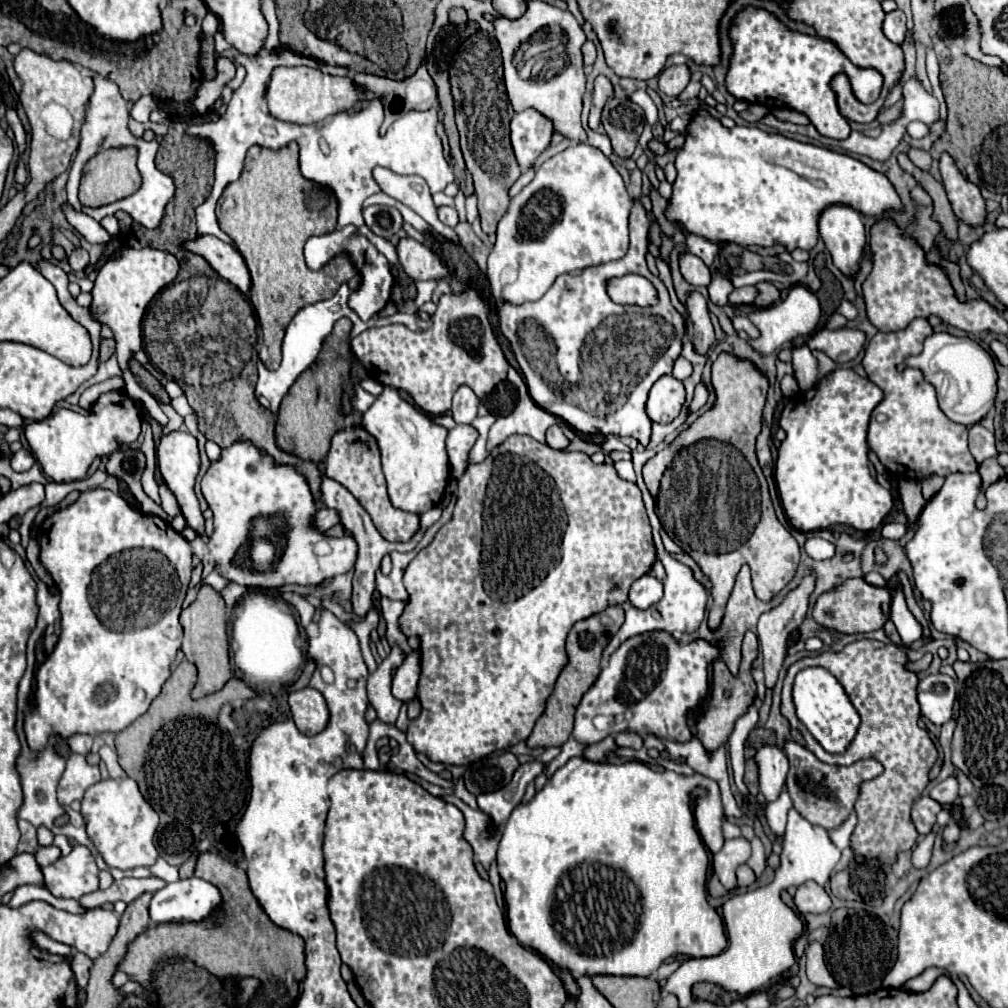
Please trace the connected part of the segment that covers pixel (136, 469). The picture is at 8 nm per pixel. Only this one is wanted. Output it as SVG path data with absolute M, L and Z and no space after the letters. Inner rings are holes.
M123 448L123 450L113 452L109 456L105 468L107 468L107 474L109 476L115 476L115 478L127 482L127 486L133 492L133 496L143 506L143 512L145 514L153 514L153 516L163 518L165 522L171 522L171 518L163 512L163 508L159 504L155 504L149 496L145 496L145 492L141 488L141 472L145 468L145 456L139 450Z

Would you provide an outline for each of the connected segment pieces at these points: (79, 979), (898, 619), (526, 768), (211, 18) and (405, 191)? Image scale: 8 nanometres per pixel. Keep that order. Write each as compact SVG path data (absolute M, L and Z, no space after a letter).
M85 954L75 956L73 974L75 974L75 982L79 988L85 988L85 984L89 982L89 966L91 966L91 958L87 958Z
M900 584L895 590L895 598L893 598L893 604L891 604L891 620L893 620L893 624L895 624L895 628L897 628L899 636L901 636L901 640L903 640L907 646L921 638L921 626L919 626L919 622L913 618L913 614L909 612Z
M537 760L527 762L527 764L521 764L521 766L517 768L517 772L513 774L513 780L511 780L511 784L517 786L515 800L521 800L527 784L529 784L531 780L535 780L535 776L539 776L541 772L543 772L543 766L541 766L541 762L537 762Z
M209 12L205 18L203 18L203 34L205 36L213 36L215 32L219 30L219 20L213 12Z
M373 168L373 178L377 180L377 184L381 186L381 190L385 194L389 194L395 200L413 208L437 234L441 234L447 240L459 242L453 228L439 222L437 206L433 204L429 186L425 184L425 180L421 176L399 176L399 174L391 172L389 168Z

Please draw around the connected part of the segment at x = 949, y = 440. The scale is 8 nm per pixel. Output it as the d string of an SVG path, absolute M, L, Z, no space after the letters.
M915 318L905 330L899 332L877 332L871 342L865 348L863 356L863 368L867 372L867 378L875 382L883 390L883 400L873 410L873 416L869 420L869 432L867 442L869 448L877 454L881 464L887 468L889 474L895 478L907 478L907 480L925 480L927 476L949 476L953 472L977 472L977 462L973 460L969 448L967 448L967 426L951 422L941 408L937 406L937 396L933 392L933 386L921 376L919 368L901 368L909 356L917 356L923 348L923 340L933 332L931 324L925 318Z

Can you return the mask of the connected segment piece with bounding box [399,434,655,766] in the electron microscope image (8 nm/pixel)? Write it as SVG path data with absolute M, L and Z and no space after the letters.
M509 436L499 448L499 452L517 452L519 456L529 456L537 466L545 468L545 472L549 472L549 476L553 476L553 480L557 482L557 490L561 494L563 500L563 508L567 512L567 530L563 536L563 554L559 564L553 566L553 570L545 570L541 568L539 572L529 572L529 576L523 578L513 578L509 584L509 598L507 600L489 600L489 596L485 596L483 590L483 582L481 580L481 536L483 536L483 517L481 512L483 510L483 500L485 500L485 484L489 484L489 480L479 480L479 464L471 464L467 468L467 472L459 478L459 494L457 494L457 504L453 510L453 518L435 534L433 542L423 548L409 564L409 568L405 570L403 576L403 584L409 592L409 600L405 604L405 610L399 618L399 626L403 634L417 634L421 640L421 680L419 680L419 690L417 696L421 700L421 714L409 722L407 728L407 740L409 744L417 750L429 756L429 760L433 762L441 762L441 764L455 764L455 766L467 766L471 762L477 762L485 756L489 756L495 750L505 750L511 744L519 742L519 740L527 740L527 736L531 734L537 718L543 714L545 710L545 700L549 698L549 694L553 692L555 680L559 676L559 672L563 670L563 666L567 664L567 654L565 654L565 638L567 632L571 630L571 626L583 618L589 618L601 610L605 610L607 606L619 606L623 602L627 602L627 592L629 586L633 584L633 580L641 578L653 564L655 560L655 546L653 546L653 538L651 538L651 526L649 526L649 518L643 506L643 498L641 498L641 490L637 488L635 482L627 482L623 480L617 470L613 468L611 462L605 464L595 464L587 454L583 452L565 452L565 450L553 450L547 444L541 444L537 440L533 440L531 436Z

